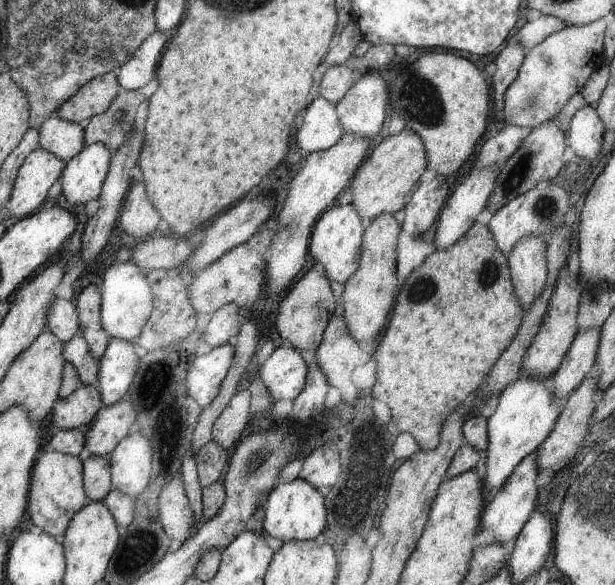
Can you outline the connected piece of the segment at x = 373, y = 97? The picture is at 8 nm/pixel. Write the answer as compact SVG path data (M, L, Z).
M366 72L337 102L337 113L346 133L374 138L390 104L388 82L378 72Z

